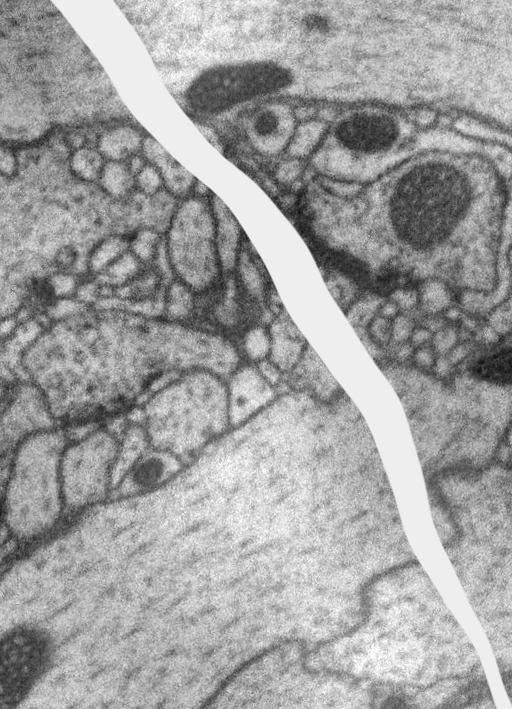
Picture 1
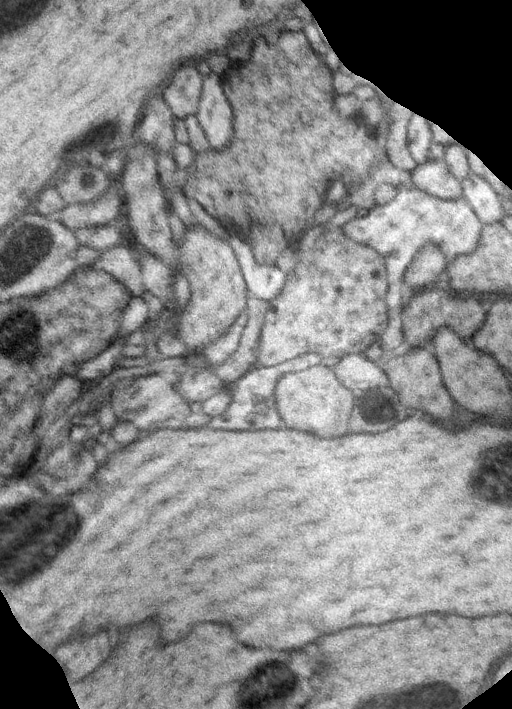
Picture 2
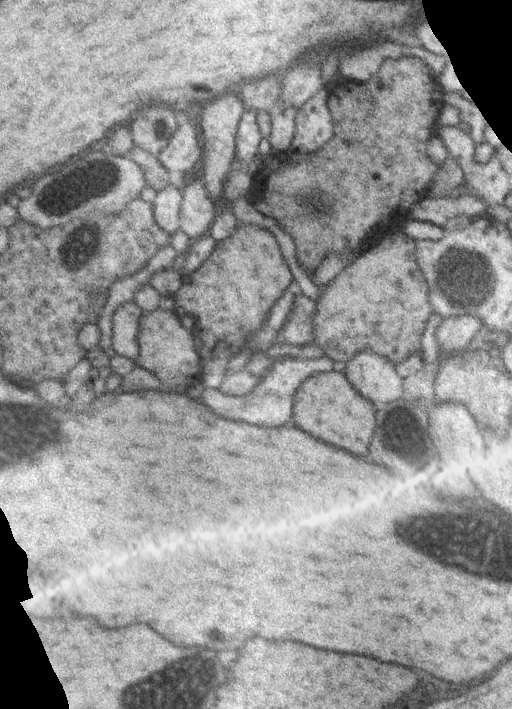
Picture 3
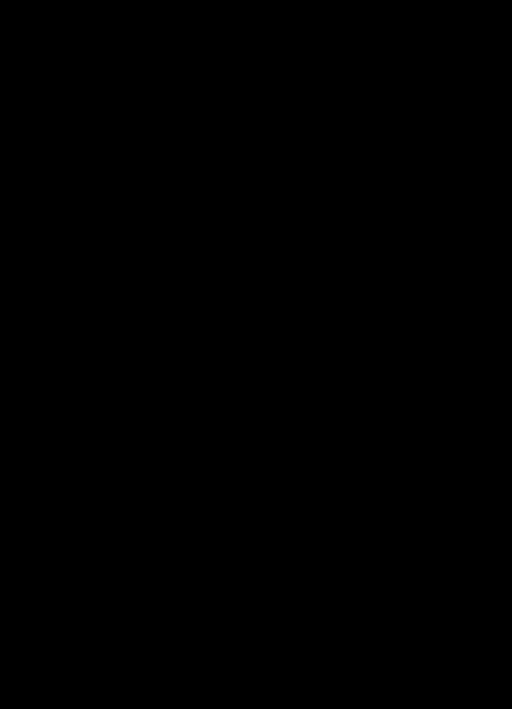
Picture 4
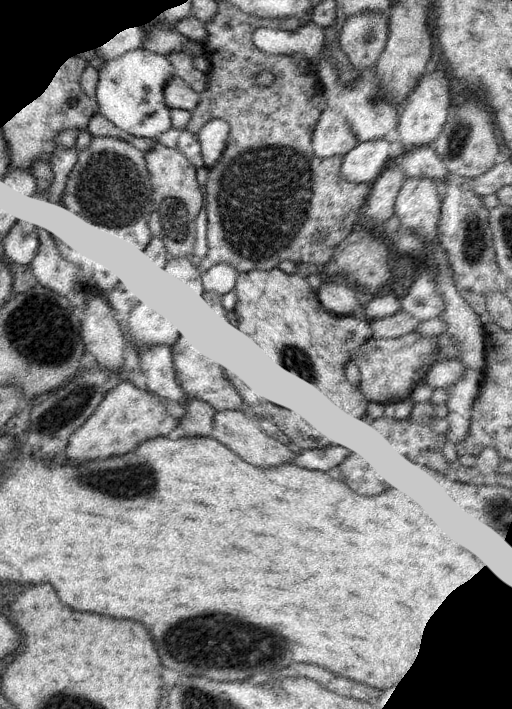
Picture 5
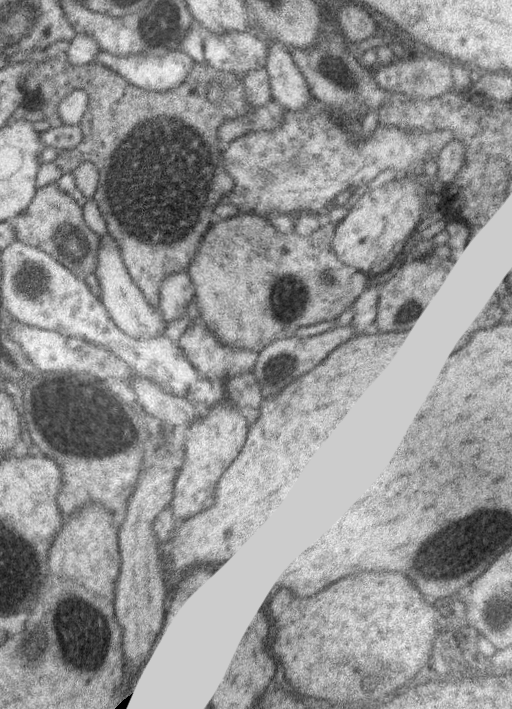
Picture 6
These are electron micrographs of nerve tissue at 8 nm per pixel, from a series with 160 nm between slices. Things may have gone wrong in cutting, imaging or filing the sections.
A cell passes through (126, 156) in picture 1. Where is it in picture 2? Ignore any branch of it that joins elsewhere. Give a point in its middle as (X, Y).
(184, 94)

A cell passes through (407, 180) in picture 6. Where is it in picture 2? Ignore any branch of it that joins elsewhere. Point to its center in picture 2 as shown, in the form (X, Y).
(147, 401)

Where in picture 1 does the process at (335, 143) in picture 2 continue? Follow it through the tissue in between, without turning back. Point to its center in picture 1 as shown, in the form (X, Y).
(10, 231)

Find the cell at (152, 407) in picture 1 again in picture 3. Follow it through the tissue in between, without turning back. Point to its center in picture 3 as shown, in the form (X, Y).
(327, 407)

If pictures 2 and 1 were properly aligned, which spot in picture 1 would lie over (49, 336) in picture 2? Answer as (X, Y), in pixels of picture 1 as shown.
(386, 210)

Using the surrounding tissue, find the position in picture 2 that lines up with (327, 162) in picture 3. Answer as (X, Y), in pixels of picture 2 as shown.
(249, 156)

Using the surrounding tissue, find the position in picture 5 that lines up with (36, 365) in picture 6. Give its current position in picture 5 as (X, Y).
(44, 288)

